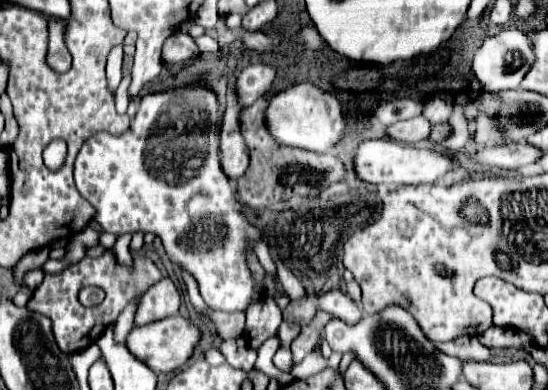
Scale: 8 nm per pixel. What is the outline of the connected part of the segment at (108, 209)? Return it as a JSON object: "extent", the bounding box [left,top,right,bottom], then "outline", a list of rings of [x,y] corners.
{"extent":[74,91,262,311],"outline":[[[162,91],[162,93],[148,93],[140,99],[138,113],[134,121],[130,123],[130,129],[112,135],[112,133],[96,133],[92,135],[80,149],[76,157],[76,167],[74,167],[74,181],[78,191],[82,193],[84,199],[92,203],[96,209],[94,221],[102,225],[104,231],[108,233],[134,233],[134,231],[144,231],[144,233],[154,233],[158,235],[164,245],[170,261],[178,267],[188,271],[200,289],[202,299],[216,311],[246,311],[248,305],[256,297],[256,287],[254,287],[254,277],[248,267],[248,253],[254,253],[254,243],[262,239],[262,233],[256,225],[248,223],[242,205],[238,201],[238,189],[236,183],[220,169],[220,155],[218,147],[208,149],[204,153],[204,165],[200,165],[200,173],[192,177],[192,181],[184,181],[180,185],[180,191],[176,185],[168,185],[168,181],[160,181],[160,177],[152,177],[148,173],[148,165],[144,165],[144,145],[148,145],[148,129],[156,125],[156,117],[164,117],[164,113],[170,109],[172,93]]]}

